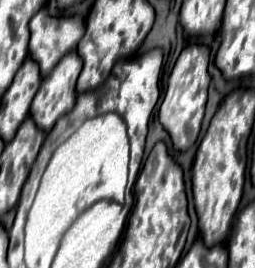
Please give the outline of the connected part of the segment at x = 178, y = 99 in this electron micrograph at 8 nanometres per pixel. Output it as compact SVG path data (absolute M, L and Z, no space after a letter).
M189 45L181 51L181 55L179 55L171 75L169 75L165 99L163 99L161 109L159 109L159 121L165 127L165 131L171 135L175 151L187 151L189 147L195 145L195 141L199 137L211 81L208 65L209 49L205 45Z

